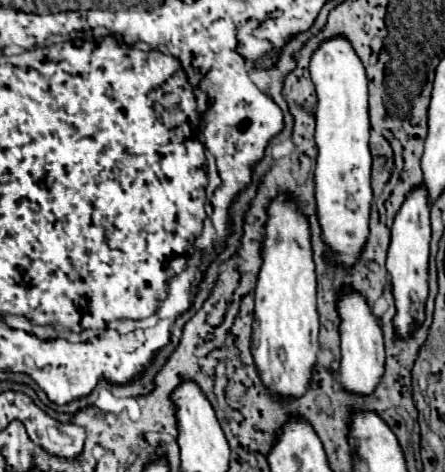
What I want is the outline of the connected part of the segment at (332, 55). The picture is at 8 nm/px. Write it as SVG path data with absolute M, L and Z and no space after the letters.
M333 35L325 39L311 55L311 79L317 89L317 129L315 143L319 149L317 169L315 169L315 197L317 197L317 215L323 229L325 243L331 253L327 261L333 265L355 265L361 247L365 245L369 233L369 207L371 207L371 153L369 153L369 113L367 113L367 77L365 67L355 53L351 41L345 35Z

